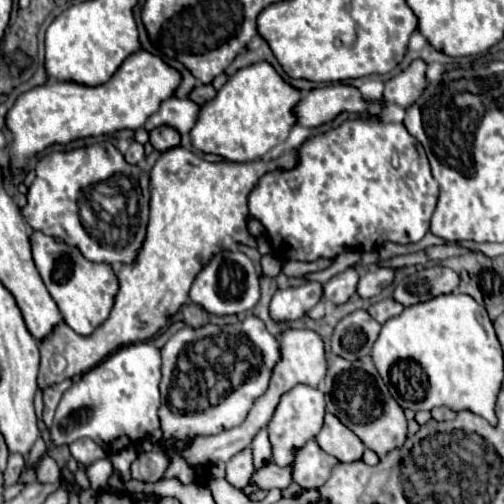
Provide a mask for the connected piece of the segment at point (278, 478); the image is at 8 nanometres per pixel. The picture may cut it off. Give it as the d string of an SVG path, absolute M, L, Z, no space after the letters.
M269 461L269 463L263 465L261 469L255 469L255 471L253 471L251 483L253 483L255 487L259 487L259 489L265 489L265 491L269 491L269 489L273 489L273 487L283 489L283 487L287 487L287 485L291 483L291 467L281 469L281 467L277 467L273 461Z

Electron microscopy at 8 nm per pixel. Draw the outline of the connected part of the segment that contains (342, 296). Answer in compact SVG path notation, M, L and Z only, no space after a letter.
M347 267L343 273L335 275L323 285L323 299L341 305L345 303L351 295L357 293L357 283L359 283L359 271L357 267Z

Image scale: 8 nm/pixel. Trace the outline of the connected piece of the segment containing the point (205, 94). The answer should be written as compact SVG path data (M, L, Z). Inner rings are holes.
M199 85L199 87L195 87L193 93L191 93L191 101L195 101L197 105L205 105L205 103L211 101L215 95L217 95L217 91L215 91L213 85Z

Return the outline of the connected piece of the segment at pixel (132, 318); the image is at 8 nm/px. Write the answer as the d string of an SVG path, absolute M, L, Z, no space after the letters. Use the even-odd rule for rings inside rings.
M175 147L169 149L167 153L161 153L157 163L151 169L151 207L153 213L149 217L149 227L147 227L147 239L137 255L137 259L131 265L121 265L117 269L119 277L119 293L115 297L115 307L109 315L109 319L95 329L93 335L81 337L77 335L71 327L65 323L57 325L55 331L41 341L39 351L41 351L41 369L39 369L39 387L47 387L53 383L59 383L67 377L81 375L89 369L93 369L97 363L101 363L109 353L115 351L115 347L121 345L131 345L137 341L147 341L153 335L157 335L167 323L169 317L173 317L181 305L187 301L187 293L199 275L199 271L211 261L211 257L219 251L233 249L235 243L245 243L249 247L257 247L257 239L249 233L247 223L251 219L249 209L247 209L247 197L251 189L259 183L259 177L263 173L273 173L275 169L293 169L299 163L299 149L283 151L267 161L251 161L251 163L233 163L233 161L205 161L201 159L195 151L185 149L185 147ZM51 357L63 357L67 361L67 367L61 373L55 373L51 369Z

